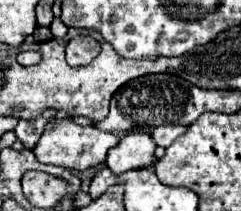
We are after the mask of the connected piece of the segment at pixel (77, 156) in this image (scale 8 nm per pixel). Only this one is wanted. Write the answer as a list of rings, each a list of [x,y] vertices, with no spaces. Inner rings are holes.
[[[70,118],[64,120],[50,120],[44,128],[44,134],[40,136],[38,144],[34,146],[34,156],[42,164],[62,166],[68,170],[86,170],[92,166],[98,166],[106,160],[106,152],[114,148],[118,138],[110,132],[104,132],[96,126],[78,126]]]

